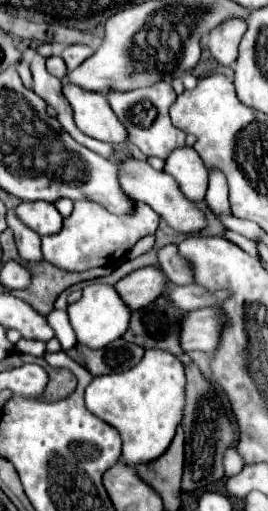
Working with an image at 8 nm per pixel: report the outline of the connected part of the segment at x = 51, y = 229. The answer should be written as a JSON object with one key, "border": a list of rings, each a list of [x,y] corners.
{"border":[[[22,201],[16,209],[16,217],[36,231],[40,237],[54,235],[62,229],[62,215],[56,211],[52,203],[44,201]]]}

